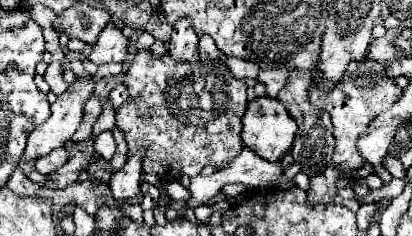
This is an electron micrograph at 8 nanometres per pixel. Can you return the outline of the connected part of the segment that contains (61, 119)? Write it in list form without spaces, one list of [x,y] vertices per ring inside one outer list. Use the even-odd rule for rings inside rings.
[[[97,74],[91,76],[91,78],[75,78],[75,82],[67,88],[67,92],[61,94],[61,96],[57,96],[57,100],[51,104],[51,118],[49,118],[45,124],[37,126],[37,128],[29,134],[29,138],[27,138],[27,148],[25,148],[25,152],[23,152],[23,160],[25,160],[25,162],[33,162],[35,158],[49,154],[51,150],[61,148],[69,138],[73,138],[73,134],[77,132],[77,128],[79,128],[79,124],[81,124],[81,118],[83,118],[83,114],[85,114],[85,112],[83,112],[83,110],[85,110],[85,102],[91,98],[97,82],[99,82],[99,76],[97,76]]]

